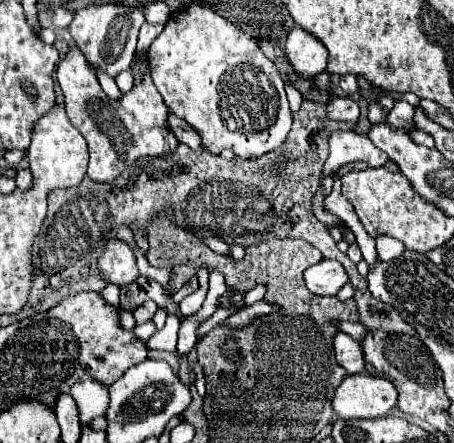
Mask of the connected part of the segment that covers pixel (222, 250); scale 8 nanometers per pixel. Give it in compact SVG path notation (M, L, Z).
M205 236L203 242L215 253L228 255L230 245L222 241L222 239L218 239L218 237Z

